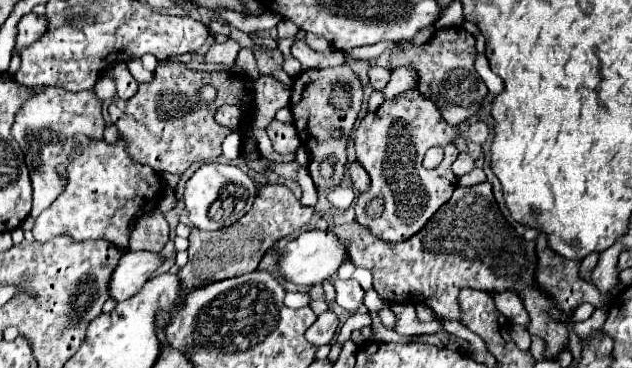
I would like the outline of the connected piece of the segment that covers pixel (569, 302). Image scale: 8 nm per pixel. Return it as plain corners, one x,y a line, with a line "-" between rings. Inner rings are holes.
546,236
536,240
536,252
540,254
540,286
556,294
556,302
564,306
566,314
572,314
584,302
594,308
606,308
606,300
602,300
600,292
578,276
580,262
556,254
548,246

